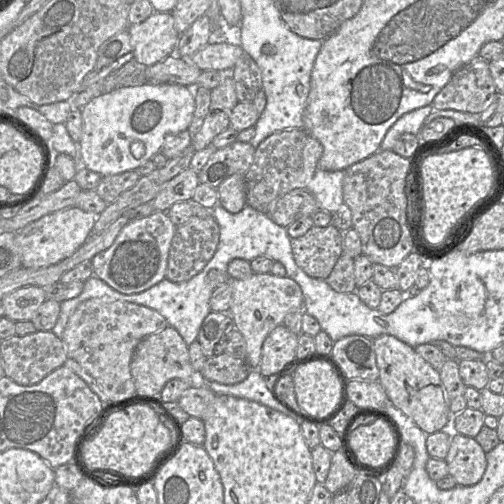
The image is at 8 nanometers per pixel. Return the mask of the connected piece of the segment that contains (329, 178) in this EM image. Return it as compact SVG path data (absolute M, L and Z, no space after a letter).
M317 169L306 189L318 202L320 210L334 213L343 200L344 171L326 171Z

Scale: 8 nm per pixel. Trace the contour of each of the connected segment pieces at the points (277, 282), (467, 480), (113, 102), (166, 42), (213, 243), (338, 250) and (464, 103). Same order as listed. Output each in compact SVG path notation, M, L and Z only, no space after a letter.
M252 273L245 279L232 280L233 297L229 314L246 342L246 364L258 369L262 345L268 334L283 325L287 314L304 310L304 298L300 286L288 276L277 277L269 273Z
M454 433L446 459L457 485L475 485L487 470L488 453L476 437Z
M147 82L118 87L90 100L82 109L82 135L78 143L86 166L103 176L135 170L161 152L165 137L188 129L195 111L192 87Z
M154 12L145 21L129 25L134 59L144 66L152 66L176 53L180 38L170 12Z
M193 215L184 224L178 225L169 250L166 278L172 282L184 282L197 275L213 257L219 243L219 237L220 228L213 216L201 218Z
M332 224L326 227L313 225L303 236L292 238L290 245L296 264L310 277L325 280L343 252L343 233Z
M477 55L472 61L462 66L452 75L448 83L435 96L431 105L432 109L438 110L481 113L485 109L489 97L496 91L497 88L489 69L489 61Z

